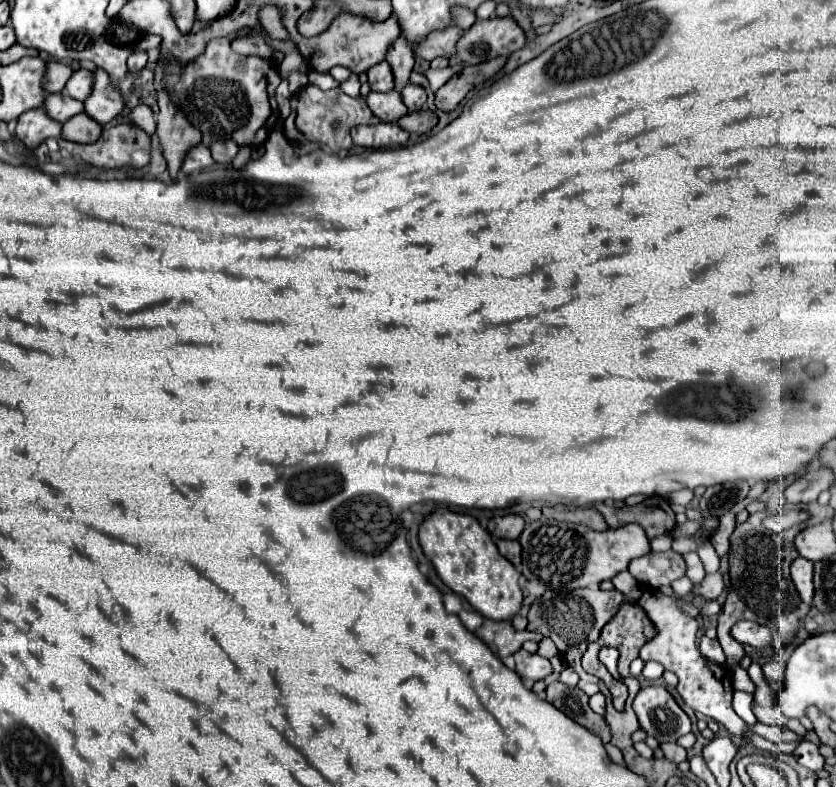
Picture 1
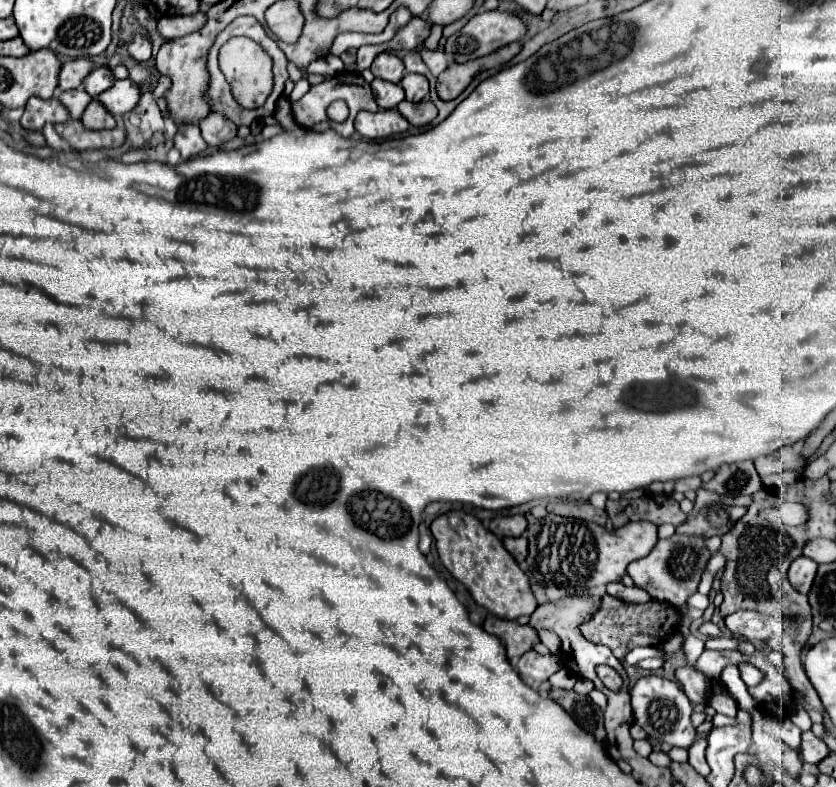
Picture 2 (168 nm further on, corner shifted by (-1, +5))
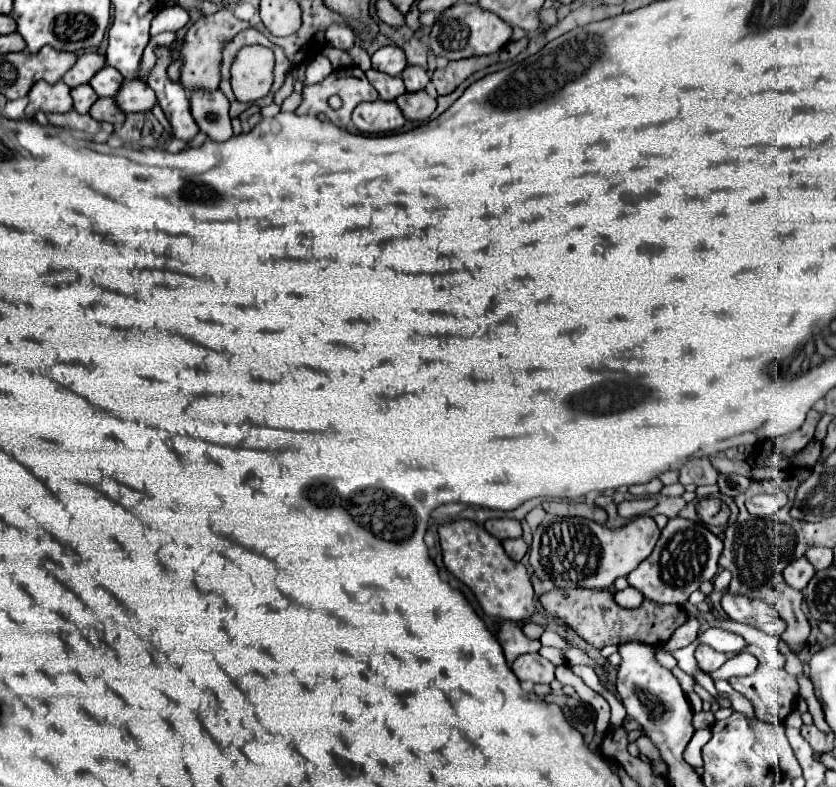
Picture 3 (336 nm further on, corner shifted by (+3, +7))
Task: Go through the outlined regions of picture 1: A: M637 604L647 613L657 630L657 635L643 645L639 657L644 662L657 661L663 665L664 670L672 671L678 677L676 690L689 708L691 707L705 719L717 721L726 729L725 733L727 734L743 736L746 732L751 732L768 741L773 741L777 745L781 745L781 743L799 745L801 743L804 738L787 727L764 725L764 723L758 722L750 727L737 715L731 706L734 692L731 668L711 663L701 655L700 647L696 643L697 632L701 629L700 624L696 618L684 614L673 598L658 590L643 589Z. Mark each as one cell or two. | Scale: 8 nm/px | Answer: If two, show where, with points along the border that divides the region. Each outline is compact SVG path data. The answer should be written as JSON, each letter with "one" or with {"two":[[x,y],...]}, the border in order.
{"A":"one"}

